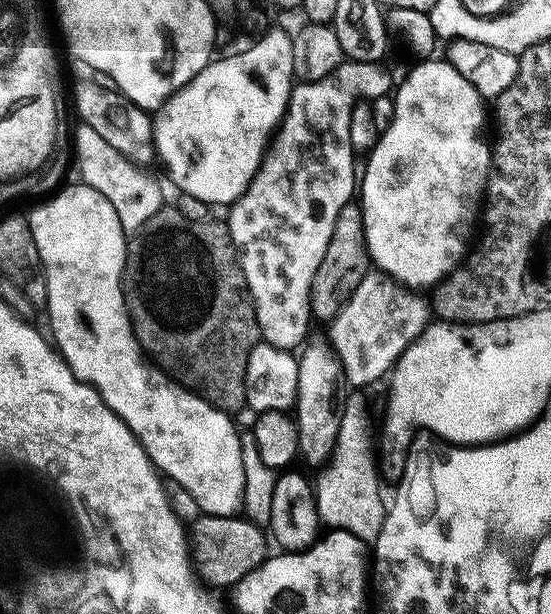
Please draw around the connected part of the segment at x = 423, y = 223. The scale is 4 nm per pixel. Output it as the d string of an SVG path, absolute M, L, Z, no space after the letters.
M441 61L442 63L432 62L419 62L419 67L411 69L410 76L399 85L398 91L396 87L392 125L388 125L388 129L381 132L373 151L369 152L367 159L370 160L366 163L366 172L363 175L361 172L360 175L360 206L366 229L366 247L370 250L373 266L391 278L401 281L411 289L426 289L422 287L430 287L433 283L435 285L441 284L446 276L455 267L459 266L460 260L467 250L466 234L470 231L470 222L479 218L480 204L483 202L484 192L487 190L492 170L492 147L487 140L486 143L482 140L481 135L482 126L485 123L487 126L488 123L488 111L487 108L486 111L482 108L484 106L482 96L479 95L477 89L471 83L464 81L464 77L460 77L460 73L456 71L449 61Z

